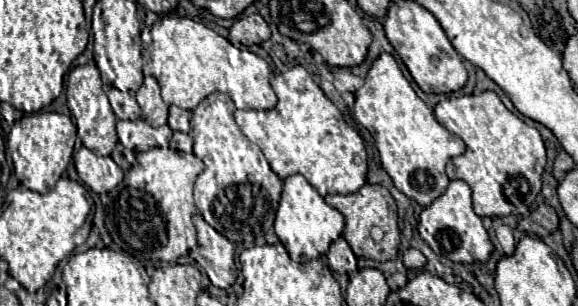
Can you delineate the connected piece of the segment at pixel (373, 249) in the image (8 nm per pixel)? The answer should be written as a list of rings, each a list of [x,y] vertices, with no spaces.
[[[364,184],[356,194],[328,194],[324,200],[346,218],[342,236],[358,258],[372,258],[378,262],[386,262],[398,256],[400,230],[398,230],[396,202],[386,188]]]

